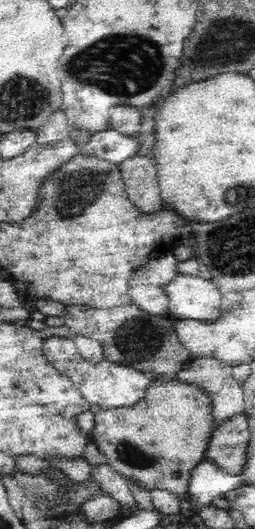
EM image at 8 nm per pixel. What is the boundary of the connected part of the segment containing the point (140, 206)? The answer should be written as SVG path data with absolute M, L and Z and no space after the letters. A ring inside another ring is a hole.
M133 156L119 168L126 183L126 192L137 212L143 216L157 216L170 210L159 194L157 168L151 166L149 158Z

